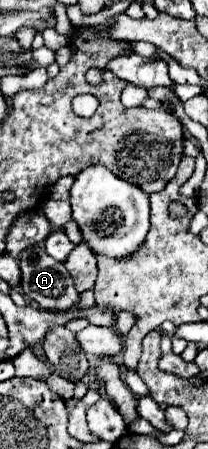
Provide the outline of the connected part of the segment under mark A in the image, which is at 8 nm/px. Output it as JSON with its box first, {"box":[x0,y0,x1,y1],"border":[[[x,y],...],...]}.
{"box":[19,247,79,311],"border":[[[31,247],[25,249],[19,255],[19,267],[21,267],[21,281],[19,287],[21,291],[33,299],[35,303],[39,303],[39,307],[43,309],[51,309],[51,311],[67,311],[73,309],[73,303],[79,299],[79,293],[75,291],[75,285],[71,281],[71,275],[67,273],[65,265],[51,259],[45,249],[41,247]]]}

